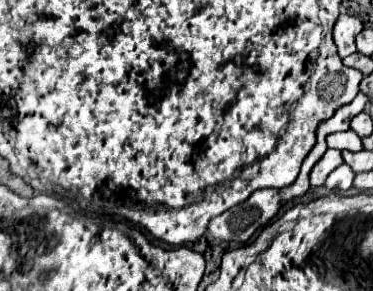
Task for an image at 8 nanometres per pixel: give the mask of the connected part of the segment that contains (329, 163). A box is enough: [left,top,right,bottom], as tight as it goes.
[311,150,343,186]

